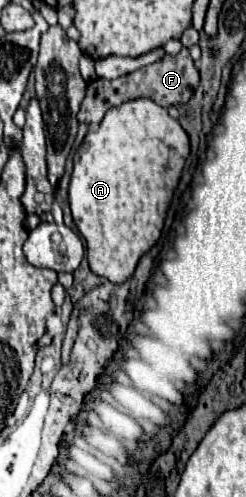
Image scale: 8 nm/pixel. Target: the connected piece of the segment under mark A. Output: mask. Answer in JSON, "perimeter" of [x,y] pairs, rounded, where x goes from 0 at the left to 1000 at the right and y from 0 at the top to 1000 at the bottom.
{"perimeter":[[[561,197],[463,213],[431,225],[398,262],[358,266],[301,310],[301,346],[285,362],[285,423],[317,467],[350,483],[366,543],[447,567],[512,567],[577,519],[650,479],[691,402],[732,366],[748,322],[772,310],[772,274],[691,237],[683,221],[610,197]]]}

